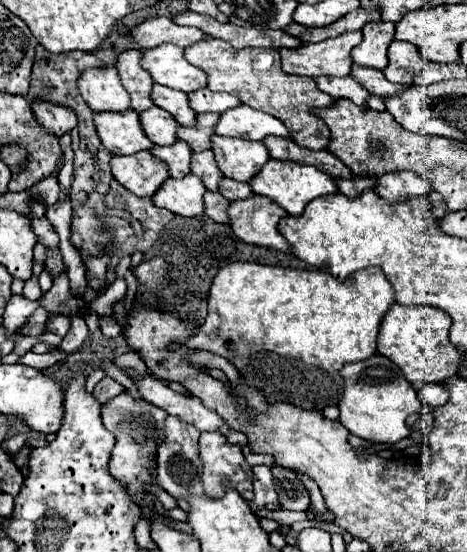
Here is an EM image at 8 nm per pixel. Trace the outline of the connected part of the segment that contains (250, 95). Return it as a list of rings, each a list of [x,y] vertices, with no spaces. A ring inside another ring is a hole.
[[[210,39],[186,47],[184,55],[192,65],[206,71],[210,91],[224,91],[236,95],[242,103],[274,115],[290,129],[290,139],[294,139],[300,147],[306,147],[310,151],[328,149],[332,141],[330,131],[326,123],[314,113],[314,109],[330,107],[334,99],[316,89],[314,79],[284,73],[280,69],[280,53],[276,49],[234,49],[222,39]]]

